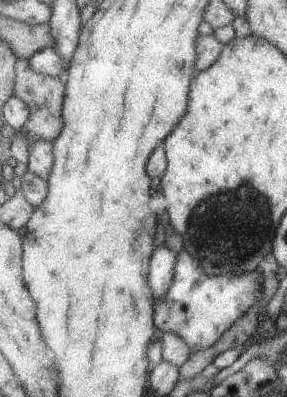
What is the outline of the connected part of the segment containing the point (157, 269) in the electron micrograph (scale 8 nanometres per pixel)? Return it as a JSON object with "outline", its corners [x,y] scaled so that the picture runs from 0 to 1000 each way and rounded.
{"outline":[[[585,615],[547,622],[526,660],[526,718],[540,753],[568,748],[599,720],[617,688],[624,635]]]}

